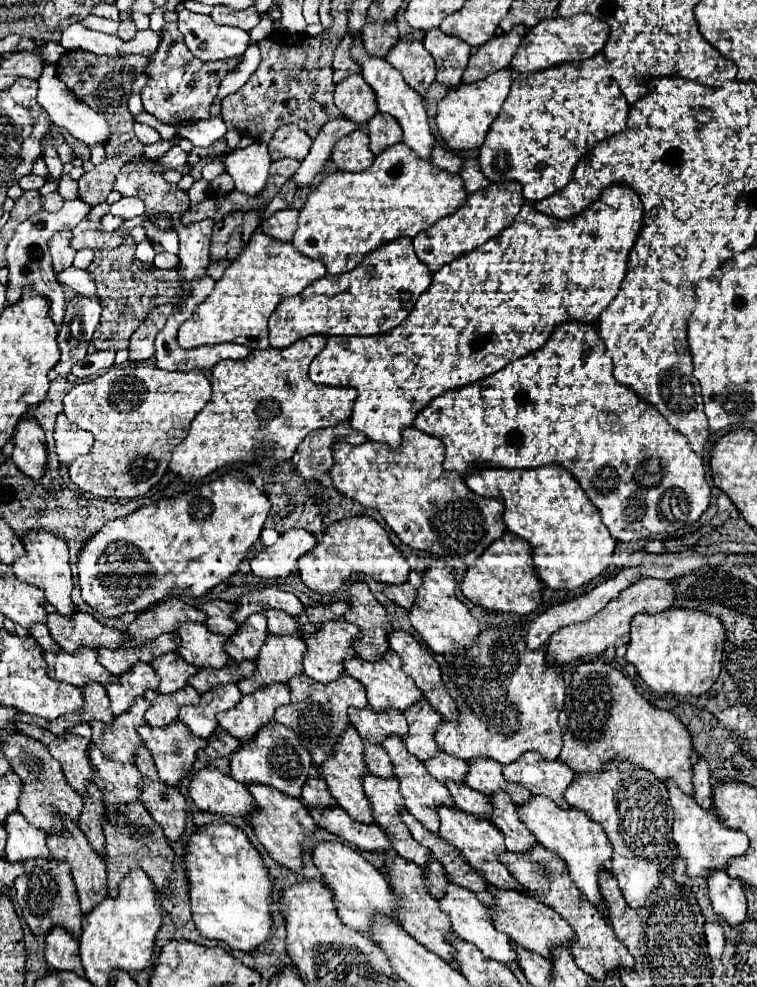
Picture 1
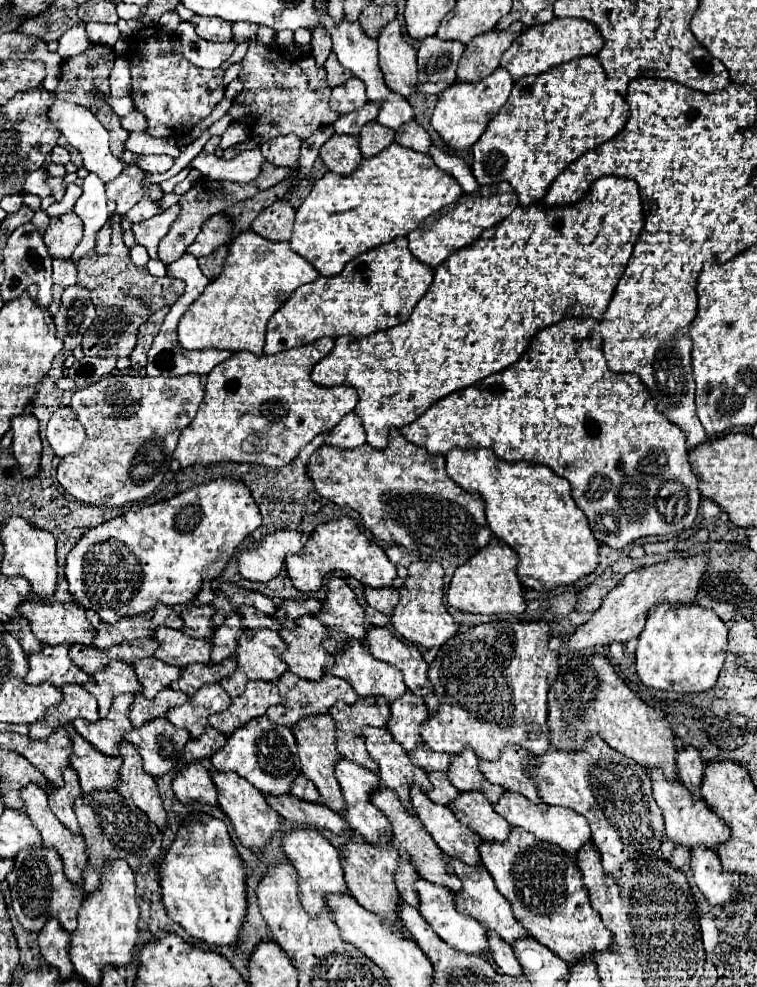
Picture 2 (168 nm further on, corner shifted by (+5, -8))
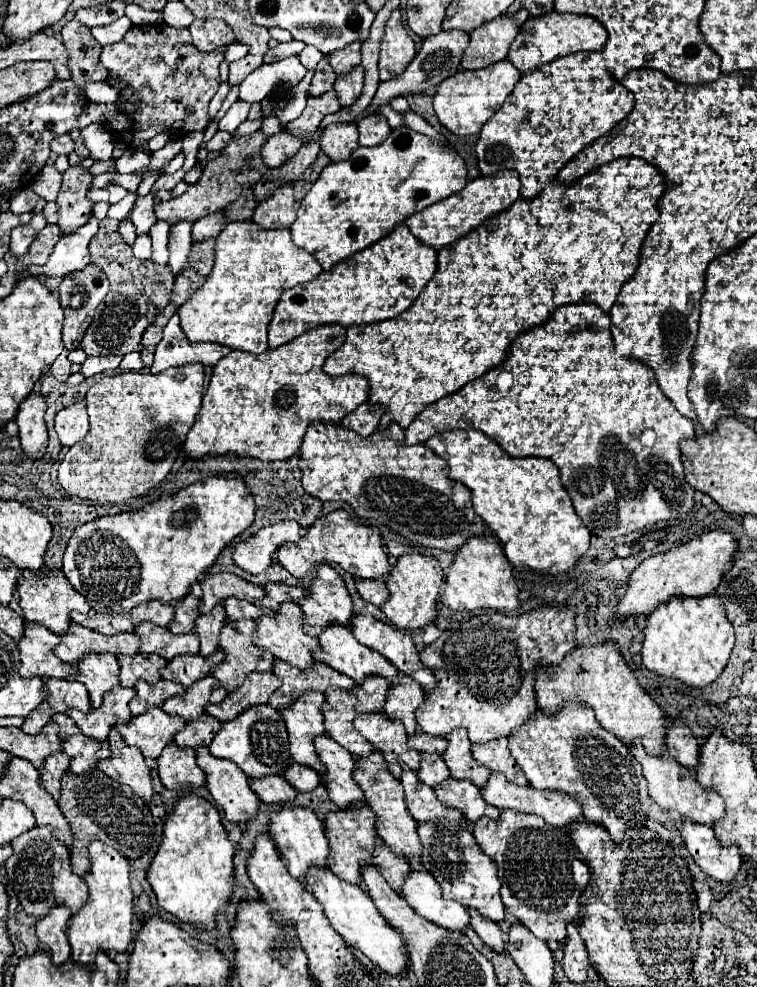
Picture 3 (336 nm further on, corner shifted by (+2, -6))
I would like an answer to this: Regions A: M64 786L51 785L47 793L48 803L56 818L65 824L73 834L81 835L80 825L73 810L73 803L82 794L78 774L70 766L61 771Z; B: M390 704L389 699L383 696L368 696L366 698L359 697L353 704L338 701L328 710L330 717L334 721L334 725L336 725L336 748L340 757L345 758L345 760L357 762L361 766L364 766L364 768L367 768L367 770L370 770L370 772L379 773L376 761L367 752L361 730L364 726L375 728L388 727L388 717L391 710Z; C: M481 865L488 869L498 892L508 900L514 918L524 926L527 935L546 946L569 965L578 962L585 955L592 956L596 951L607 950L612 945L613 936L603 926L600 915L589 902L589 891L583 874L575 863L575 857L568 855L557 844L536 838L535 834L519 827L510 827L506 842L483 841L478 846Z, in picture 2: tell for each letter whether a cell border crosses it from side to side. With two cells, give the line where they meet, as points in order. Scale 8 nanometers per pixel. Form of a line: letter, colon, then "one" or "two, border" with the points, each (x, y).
A: one
B: one
C: one

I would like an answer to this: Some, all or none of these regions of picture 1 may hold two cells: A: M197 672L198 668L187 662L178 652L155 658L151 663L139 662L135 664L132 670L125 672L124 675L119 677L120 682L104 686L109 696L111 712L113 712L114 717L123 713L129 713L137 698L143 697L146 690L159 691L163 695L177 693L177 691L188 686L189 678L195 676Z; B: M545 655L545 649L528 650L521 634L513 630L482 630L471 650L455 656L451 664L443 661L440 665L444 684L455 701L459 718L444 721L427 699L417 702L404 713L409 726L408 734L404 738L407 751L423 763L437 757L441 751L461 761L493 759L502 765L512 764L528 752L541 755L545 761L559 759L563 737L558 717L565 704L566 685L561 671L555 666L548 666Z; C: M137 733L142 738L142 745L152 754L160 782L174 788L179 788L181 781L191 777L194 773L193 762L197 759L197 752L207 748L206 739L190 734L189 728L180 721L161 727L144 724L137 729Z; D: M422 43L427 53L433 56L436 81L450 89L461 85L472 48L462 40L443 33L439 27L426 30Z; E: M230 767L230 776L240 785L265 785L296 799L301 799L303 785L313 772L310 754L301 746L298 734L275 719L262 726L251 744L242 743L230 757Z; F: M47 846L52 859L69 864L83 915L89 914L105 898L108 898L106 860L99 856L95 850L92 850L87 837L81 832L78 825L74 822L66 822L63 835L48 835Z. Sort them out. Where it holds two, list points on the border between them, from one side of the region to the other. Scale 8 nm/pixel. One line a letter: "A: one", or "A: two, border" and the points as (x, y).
A: two, border (150, 663), (158, 678), (158, 690)
B: two, border (443, 720), (434, 731), (434, 740), (441, 750)
C: one
D: one
E: one
F: one

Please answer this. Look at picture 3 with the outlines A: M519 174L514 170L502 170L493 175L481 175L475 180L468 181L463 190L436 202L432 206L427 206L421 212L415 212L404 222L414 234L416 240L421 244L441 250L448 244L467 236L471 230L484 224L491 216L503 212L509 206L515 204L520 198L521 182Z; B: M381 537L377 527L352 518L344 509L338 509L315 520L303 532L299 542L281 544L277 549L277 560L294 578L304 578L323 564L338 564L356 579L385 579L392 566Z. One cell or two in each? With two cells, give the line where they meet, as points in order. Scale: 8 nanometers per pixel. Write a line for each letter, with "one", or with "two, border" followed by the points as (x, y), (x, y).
A: one
B: one

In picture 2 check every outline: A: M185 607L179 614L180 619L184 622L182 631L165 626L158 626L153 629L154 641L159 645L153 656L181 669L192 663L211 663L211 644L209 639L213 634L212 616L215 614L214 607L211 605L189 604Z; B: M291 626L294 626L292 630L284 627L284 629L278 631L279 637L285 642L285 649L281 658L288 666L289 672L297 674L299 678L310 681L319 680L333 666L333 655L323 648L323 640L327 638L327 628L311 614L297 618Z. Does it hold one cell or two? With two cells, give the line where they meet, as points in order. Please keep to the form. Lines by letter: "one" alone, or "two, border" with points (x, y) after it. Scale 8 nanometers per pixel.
A: two, border (181, 632), (191, 637), (208, 639)
B: one

